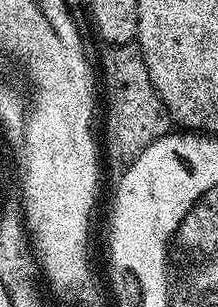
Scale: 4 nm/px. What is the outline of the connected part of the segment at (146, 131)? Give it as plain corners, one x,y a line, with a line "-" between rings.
116,43
105,48
106,52
102,55
102,71
100,67
100,83
106,86
106,143
104,139
104,147
110,150
110,155
116,162
122,163
121,165
129,165
134,158
140,153
144,153
144,149
148,149
148,145
152,145
152,141
156,141
160,137
171,134
172,120
168,109
164,105
164,101
156,93
156,89
152,85
152,77
148,77
148,65
144,65
144,57
142,51
134,43

